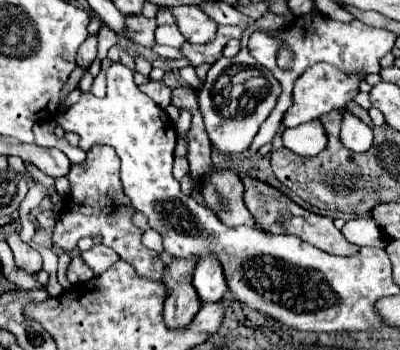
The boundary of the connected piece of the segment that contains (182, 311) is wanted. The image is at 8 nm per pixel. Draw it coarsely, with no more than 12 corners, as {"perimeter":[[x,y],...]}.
{"perimeter":[[173,259],[165,271],[169,329],[193,321],[201,303],[191,285],[195,263]]}

